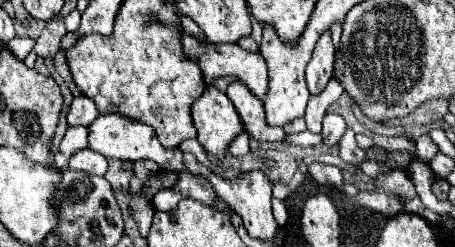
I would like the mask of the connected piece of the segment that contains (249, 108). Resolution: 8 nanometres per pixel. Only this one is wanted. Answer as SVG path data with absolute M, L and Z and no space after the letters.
M231 82L227 88L229 100L235 104L235 110L245 126L245 132L259 140L259 142L285 142L285 130L283 128L273 128L265 124L265 110L263 102L257 100L253 92L243 82Z

